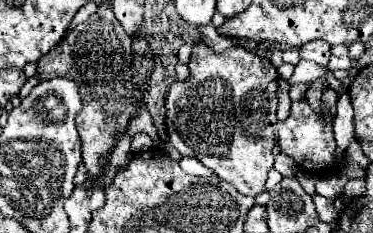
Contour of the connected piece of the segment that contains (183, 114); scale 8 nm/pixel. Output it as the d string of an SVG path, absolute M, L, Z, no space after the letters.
M203 42L193 46L189 60L189 78L173 82L165 96L165 130L169 142L179 150L181 156L193 156L203 166L211 168L221 180L233 184L245 196L257 196L265 190L265 180L273 168L273 160L279 154L277 142L277 82L279 72L271 62L255 52L241 46L231 48L223 54L211 52Z

